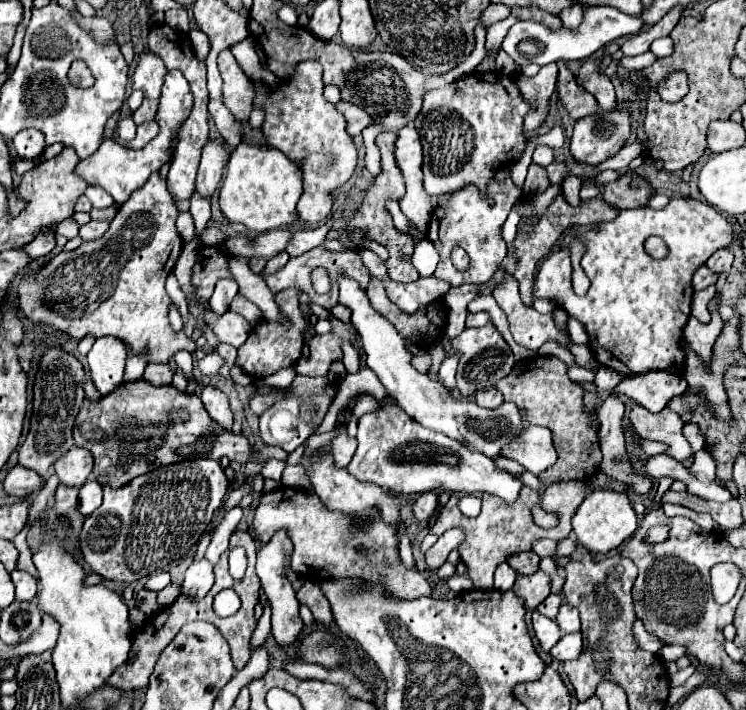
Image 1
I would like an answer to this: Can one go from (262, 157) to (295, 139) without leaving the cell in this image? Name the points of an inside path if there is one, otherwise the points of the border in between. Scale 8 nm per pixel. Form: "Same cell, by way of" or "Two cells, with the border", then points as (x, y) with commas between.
Two cells, with the border (267, 146), (282, 151), (290, 161), (299, 164), (299, 168), (302, 170), (304, 192), (296, 205), (297, 220)

